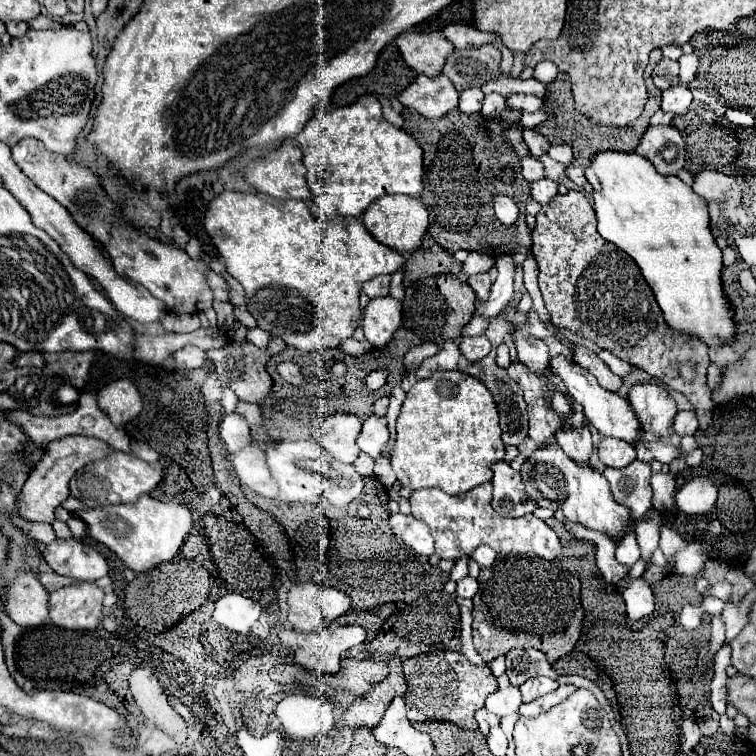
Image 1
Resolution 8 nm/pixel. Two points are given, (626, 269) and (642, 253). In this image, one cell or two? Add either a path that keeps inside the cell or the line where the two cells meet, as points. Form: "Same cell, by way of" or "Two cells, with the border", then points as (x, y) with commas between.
Two cells, with the border (613, 244), (634, 259), (634, 262), (636, 262), (641, 270), (642, 276), (650, 285)

